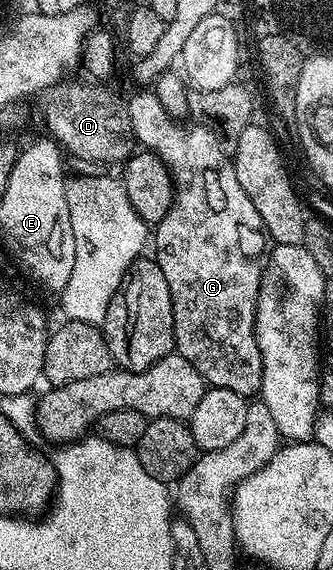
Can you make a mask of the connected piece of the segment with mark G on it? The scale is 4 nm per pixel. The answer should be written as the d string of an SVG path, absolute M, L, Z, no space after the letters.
M137 91L133 98L128 98L127 108L129 111L129 122L133 128L133 135L138 146L156 153L157 158L169 168L169 173L173 177L173 202L171 211L163 215L163 219L152 230L151 249L155 254L155 259L159 263L159 271L163 271L163 279L167 279L167 287L171 290L171 303L173 304L173 343L176 352L181 354L195 371L205 380L206 386L214 389L226 389L235 391L235 395L249 399L251 395L260 394L261 380L263 379L263 359L259 355L259 343L255 335L255 315L257 314L257 296L261 286L261 274L263 272L263 258L267 253L267 234L259 219L259 211L255 211L255 203L247 199L247 191L243 191L243 186L239 183L239 175L235 175L232 156L223 146L222 138L211 132L207 127L196 123L186 123L184 120L167 115L167 107L159 103L159 99L152 91Z

